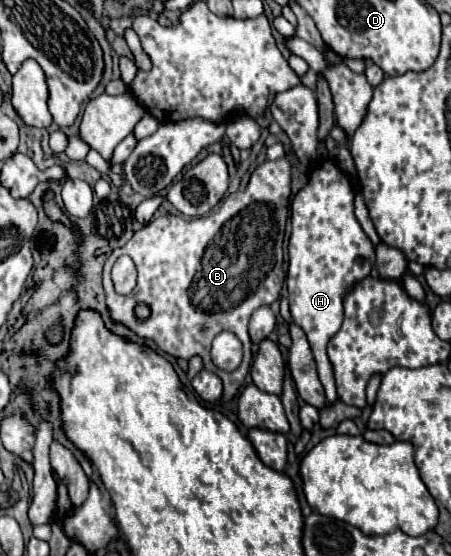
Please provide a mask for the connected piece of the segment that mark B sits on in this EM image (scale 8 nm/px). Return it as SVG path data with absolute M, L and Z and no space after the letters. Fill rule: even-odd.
M290 153L276 161L264 161L252 173L250 185L244 191L232 193L222 203L220 211L196 219L164 215L148 221L148 225L136 231L124 247L112 251L104 265L104 291L112 319L126 323L144 339L154 339L158 347L172 357L190 359L200 355L204 359L204 369L216 373L224 381L226 401L240 391L252 363L248 335L250 313L256 307L272 305L282 291L282 227L286 227L292 195L292 159L294 155ZM120 255L130 255L138 269L138 283L130 295L118 295L110 277L110 269ZM138 303L148 305L150 315L146 319L138 319L134 313ZM222 331L232 331L240 343L244 343L244 361L240 369L232 373L218 369L210 359L210 343Z

